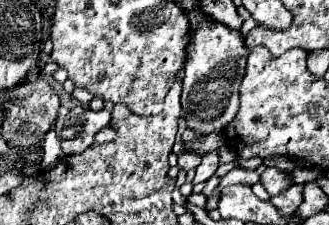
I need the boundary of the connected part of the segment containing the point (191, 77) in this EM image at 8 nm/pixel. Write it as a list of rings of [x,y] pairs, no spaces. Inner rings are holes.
[[[206,21],[198,33],[194,33],[188,55],[184,63],[184,79],[182,79],[182,119],[188,129],[210,135],[222,133],[222,129],[236,117],[240,107],[240,81],[244,75],[248,47],[242,41],[240,31],[230,31],[216,21]]]

